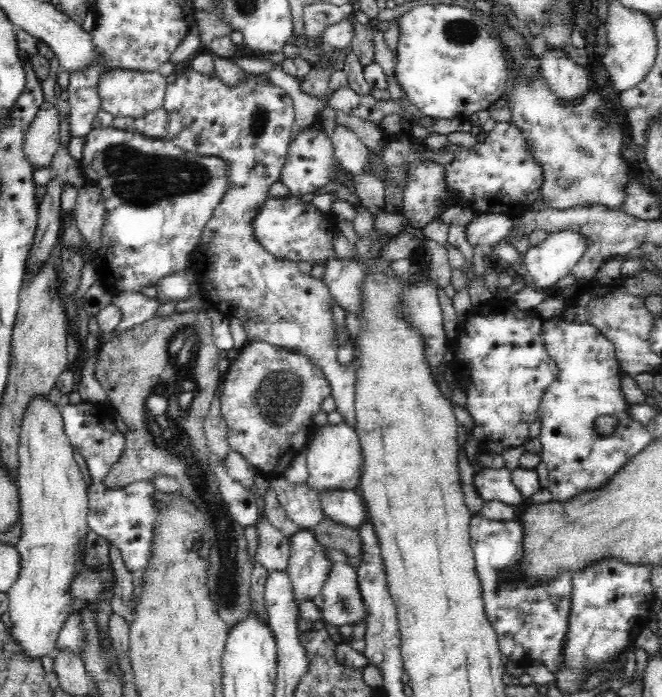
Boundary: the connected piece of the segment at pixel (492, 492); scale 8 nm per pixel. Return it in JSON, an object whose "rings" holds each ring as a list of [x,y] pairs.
{"rings":[[[484,467],[472,476],[472,485],[483,502],[498,500],[514,506],[523,502],[519,490],[512,483],[511,471],[502,468]]]}

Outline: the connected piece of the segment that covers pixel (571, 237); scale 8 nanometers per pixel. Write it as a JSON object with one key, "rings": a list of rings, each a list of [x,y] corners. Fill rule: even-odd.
{"rings":[[[561,231],[547,234],[540,245],[529,247],[525,264],[539,290],[551,292],[557,281],[571,274],[587,246],[587,236],[576,231]]]}

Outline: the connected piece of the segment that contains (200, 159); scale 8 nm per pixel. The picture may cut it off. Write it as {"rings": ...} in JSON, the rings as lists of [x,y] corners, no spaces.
{"rings":[[[110,125],[89,130],[84,137],[78,162],[85,180],[101,188],[101,199],[105,204],[101,244],[93,264],[106,290],[111,294],[140,293],[144,287],[155,286],[170,274],[191,268],[193,254],[204,228],[229,187],[228,164],[225,160],[186,152],[163,138],[150,139],[136,130],[121,131]]]}

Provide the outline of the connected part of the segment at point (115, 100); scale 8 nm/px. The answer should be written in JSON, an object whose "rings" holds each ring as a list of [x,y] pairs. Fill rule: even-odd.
{"rings":[[[104,68],[100,74],[99,84],[96,84],[100,106],[104,111],[115,116],[140,118],[163,108],[166,87],[166,77],[158,70],[142,72],[121,70],[121,68]]]}

